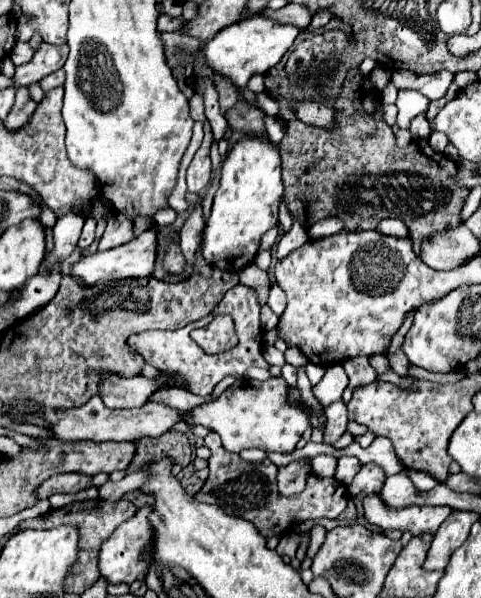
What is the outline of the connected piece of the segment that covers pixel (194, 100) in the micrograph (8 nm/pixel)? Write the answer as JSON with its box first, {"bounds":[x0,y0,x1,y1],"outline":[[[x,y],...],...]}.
{"bounds":[189,93,207,122],"outline":[[[194,93],[192,98],[189,101],[190,105],[190,114],[193,120],[206,122],[207,118],[204,115],[204,99],[203,96],[199,93]]]}

